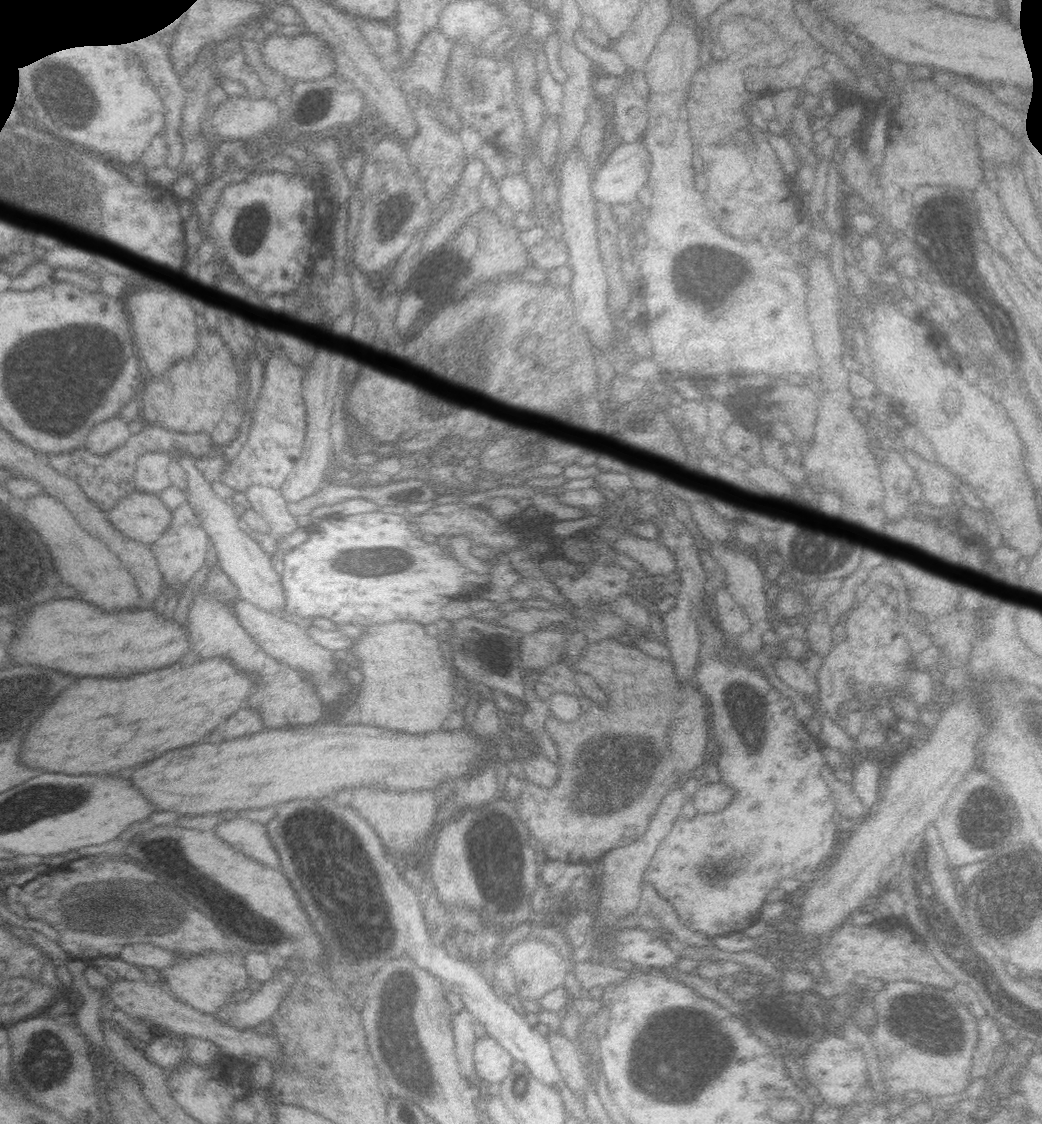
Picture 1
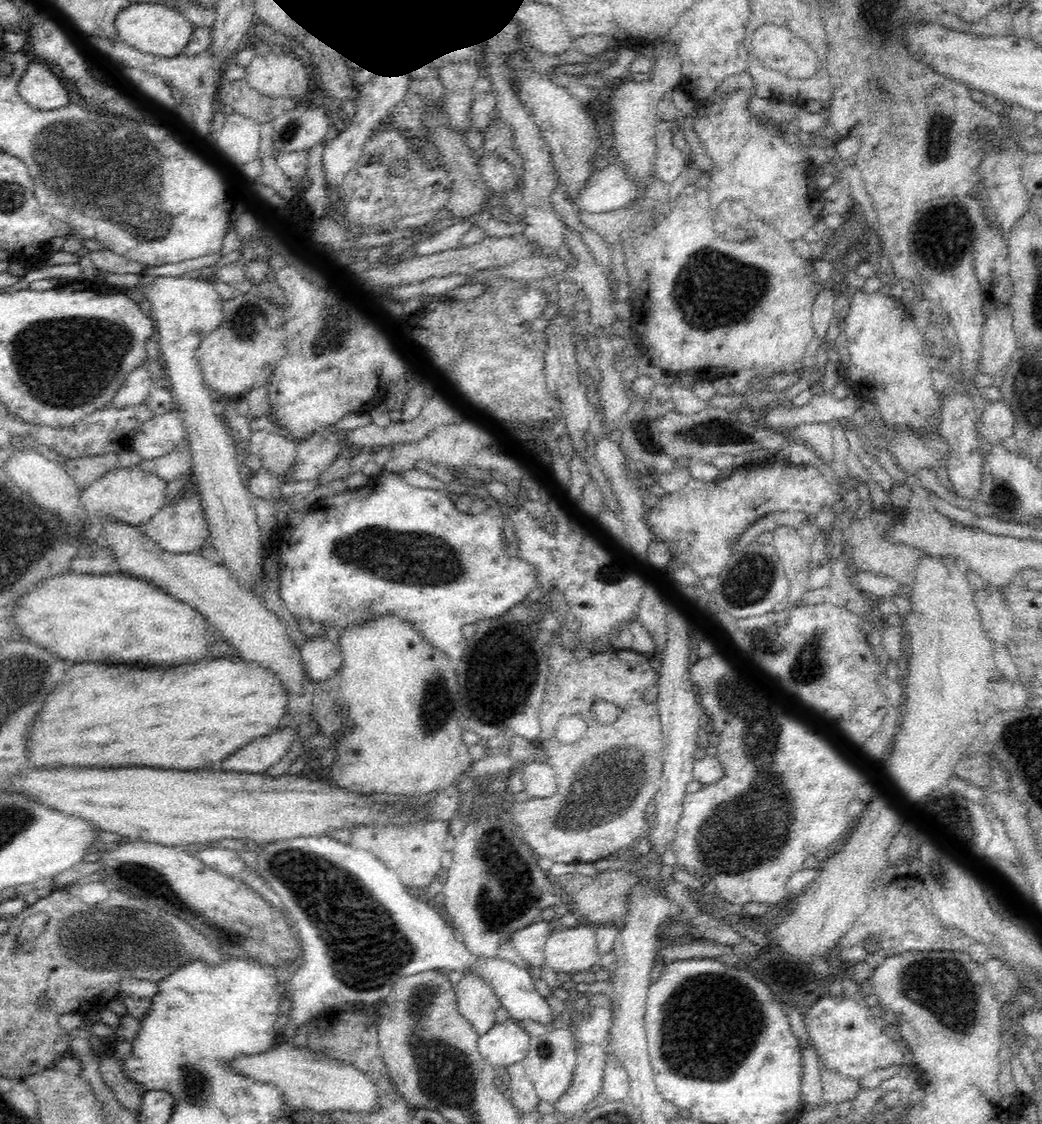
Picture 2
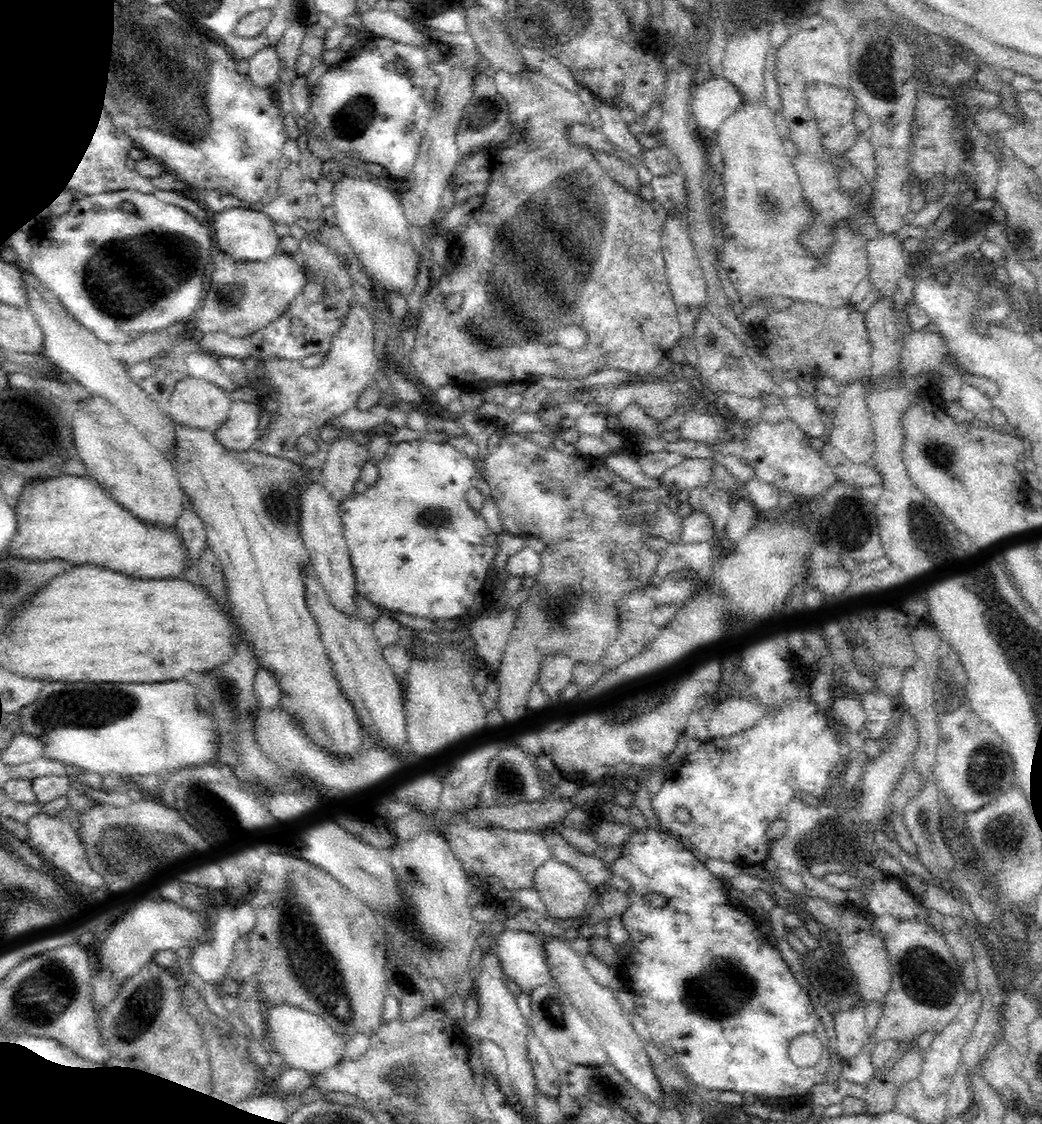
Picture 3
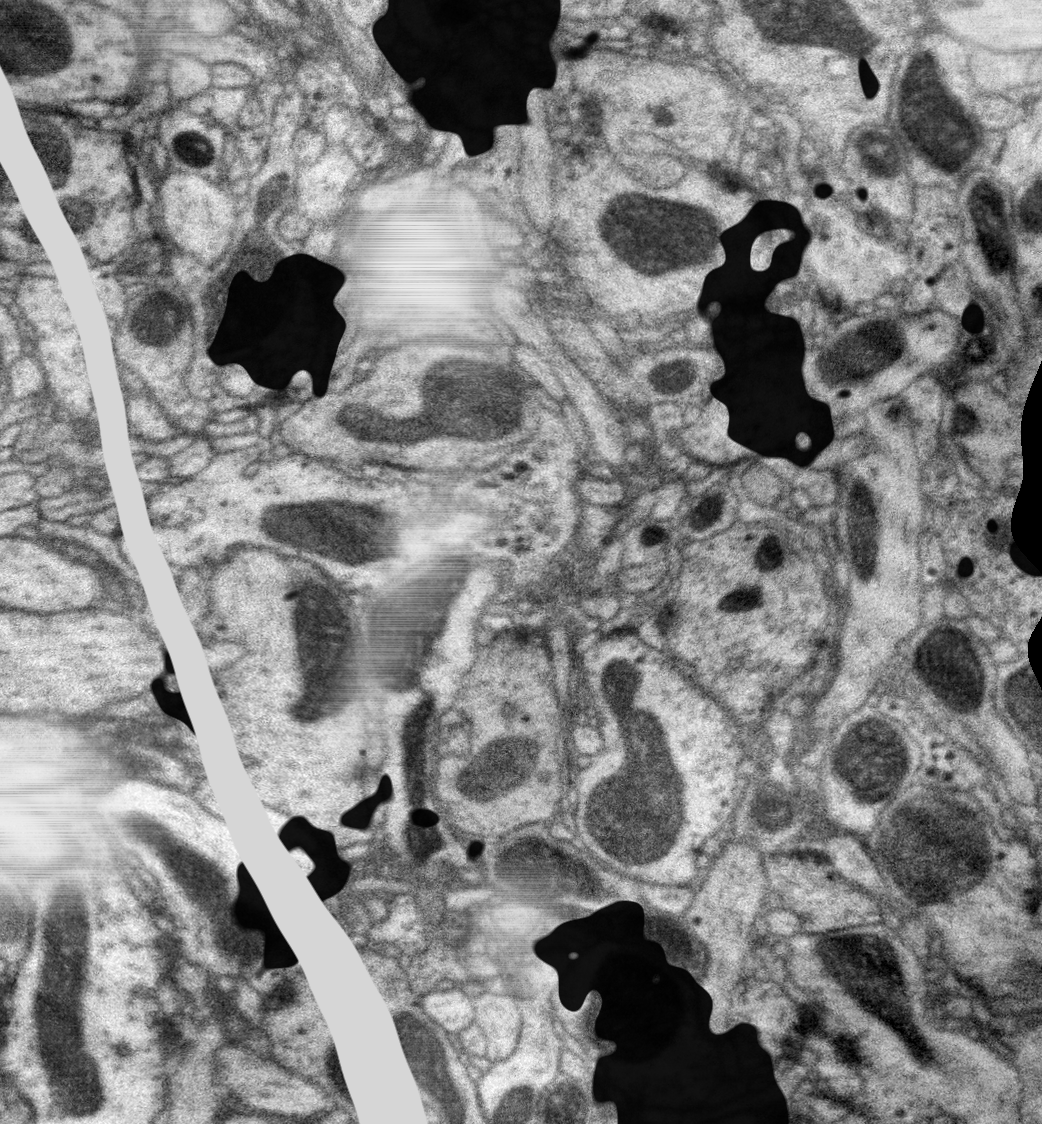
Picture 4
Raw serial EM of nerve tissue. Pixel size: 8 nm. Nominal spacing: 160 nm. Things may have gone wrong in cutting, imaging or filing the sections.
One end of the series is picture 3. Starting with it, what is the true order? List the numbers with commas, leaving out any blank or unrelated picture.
3, 1, 2, 4

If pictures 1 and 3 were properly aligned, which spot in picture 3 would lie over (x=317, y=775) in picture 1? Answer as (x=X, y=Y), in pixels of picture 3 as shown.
(x=343, y=767)

